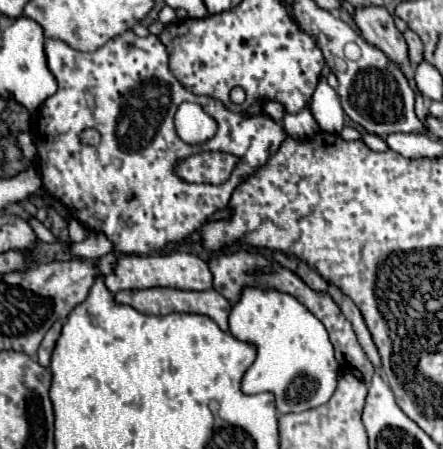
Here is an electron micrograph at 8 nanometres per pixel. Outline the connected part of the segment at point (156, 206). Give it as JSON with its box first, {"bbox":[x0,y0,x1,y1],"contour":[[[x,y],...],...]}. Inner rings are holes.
{"bbox":[38,30,286,256],"contour":[[[132,30],[108,40],[102,48],[94,52],[78,52],[70,48],[66,42],[46,38],[44,40],[48,68],[52,70],[58,92],[50,96],[40,112],[38,112],[38,168],[42,174],[42,184],[50,196],[66,206],[66,210],[82,222],[86,228],[94,232],[106,234],[106,238],[114,244],[116,254],[138,254],[148,256],[158,252],[168,242],[182,242],[196,228],[200,228],[216,210],[226,208],[232,196],[232,190],[244,182],[244,178],[252,176],[260,166],[276,154],[280,142],[286,138],[286,130],[280,122],[270,118],[268,114],[248,116],[246,112],[230,112],[214,98],[204,98],[184,90],[176,76],[168,66],[168,50],[158,36],[140,38]],[[182,102],[200,104],[212,118],[218,122],[218,132],[204,144],[186,144],[180,140],[174,128],[174,114]],[[88,128],[100,132],[102,140],[98,146],[82,144],[80,134]],[[204,150],[220,150],[234,154],[238,164],[232,172],[232,178],[220,186],[210,184],[188,184],[182,182],[174,172],[174,162],[178,158],[204,152]]]}

